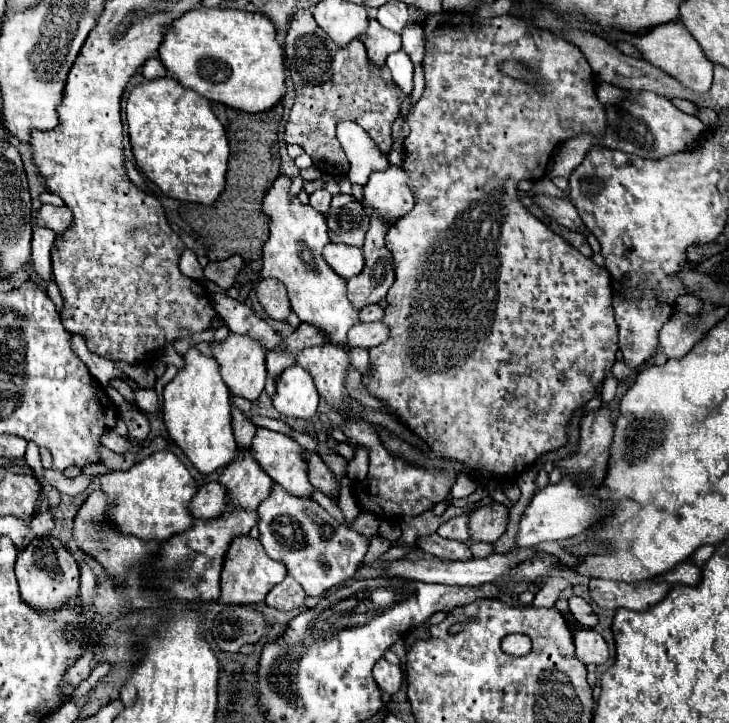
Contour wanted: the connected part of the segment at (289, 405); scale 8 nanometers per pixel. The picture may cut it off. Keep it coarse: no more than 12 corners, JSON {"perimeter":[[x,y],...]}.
{"perimeter":[[294,364],[278,378],[272,404],[310,420],[318,410],[312,378]]}

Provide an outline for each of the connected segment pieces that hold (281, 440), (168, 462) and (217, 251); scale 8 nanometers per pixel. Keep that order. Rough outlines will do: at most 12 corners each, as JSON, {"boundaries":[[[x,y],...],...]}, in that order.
{"boundaries":[[[258,428],[250,448],[276,484],[312,498],[294,438]],[[168,450],[100,474],[112,522],[142,540],[188,530],[200,484]],[[284,106],[226,108],[230,162],[216,206],[182,218],[210,260],[262,256],[262,198],[280,174]]]}

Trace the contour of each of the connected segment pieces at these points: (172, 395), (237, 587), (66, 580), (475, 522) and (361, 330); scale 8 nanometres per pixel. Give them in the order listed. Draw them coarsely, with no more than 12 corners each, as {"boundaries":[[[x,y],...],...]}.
{"boundaries":[[[190,346],[164,424],[210,474],[236,456],[220,364]],[[236,536],[220,602],[264,602],[286,578],[260,540]],[[52,536],[16,558],[22,600],[54,614],[80,590],[80,570]],[[480,506],[470,516],[472,542],[496,542],[508,528],[508,508]],[[360,322],[350,330],[350,346],[372,348],[386,342],[384,322]]]}

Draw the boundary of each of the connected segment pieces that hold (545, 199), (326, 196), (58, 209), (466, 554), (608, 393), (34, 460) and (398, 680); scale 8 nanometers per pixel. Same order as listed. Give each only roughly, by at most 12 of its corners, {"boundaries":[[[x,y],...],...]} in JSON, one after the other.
{"boundaries":[[[534,196],[536,204],[568,230],[586,226],[568,198]],[[326,188],[310,194],[310,206],[322,214],[328,212],[332,194]],[[42,206],[36,226],[56,234],[72,222],[66,206]],[[420,536],[416,548],[440,560],[470,560],[468,544]],[[608,374],[602,384],[602,402],[614,398],[618,380]],[[28,441],[26,464],[34,472],[42,472],[38,446]],[[384,658],[374,664],[374,680],[384,692],[396,694],[402,670]]]}

